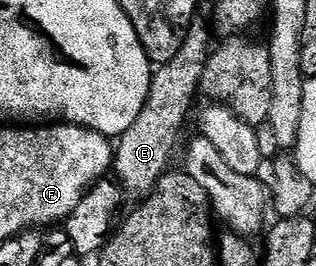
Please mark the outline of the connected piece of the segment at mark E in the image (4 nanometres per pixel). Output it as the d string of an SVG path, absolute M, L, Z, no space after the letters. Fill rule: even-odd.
M196 20L188 28L188 36L184 44L180 44L180 52L168 60L168 64L157 67L153 71L148 88L148 100L144 108L140 108L140 116L132 123L128 132L119 134L114 147L113 175L122 188L123 195L137 204L150 195L156 184L171 169L170 157L178 146L178 137L190 118L190 109L194 106L194 97L199 97L202 88L204 68L212 53L210 46L210 30Z

